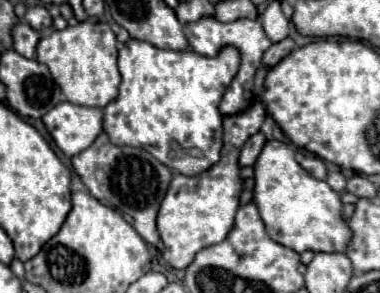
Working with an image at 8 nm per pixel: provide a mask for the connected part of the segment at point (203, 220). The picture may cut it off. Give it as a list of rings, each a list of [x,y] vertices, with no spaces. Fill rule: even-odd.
[[[261,102],[251,104],[247,110],[239,114],[225,116],[221,160],[199,176],[191,176],[191,178],[183,174],[173,176],[169,190],[157,212],[157,230],[165,246],[161,256],[165,262],[169,262],[171,268],[181,268],[181,270],[187,268],[199,250],[219,244],[223,242],[223,238],[227,238],[243,190],[243,182],[239,178],[239,162],[237,162],[239,150],[251,134],[259,132],[263,120],[265,120],[265,108]]]

